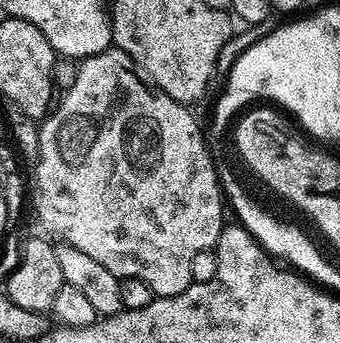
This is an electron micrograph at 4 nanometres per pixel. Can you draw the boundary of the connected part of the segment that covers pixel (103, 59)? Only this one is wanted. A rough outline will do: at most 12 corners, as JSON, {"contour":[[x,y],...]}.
{"contour":[[110,47],[39,126],[43,232],[157,297],[226,218],[183,101]]}

